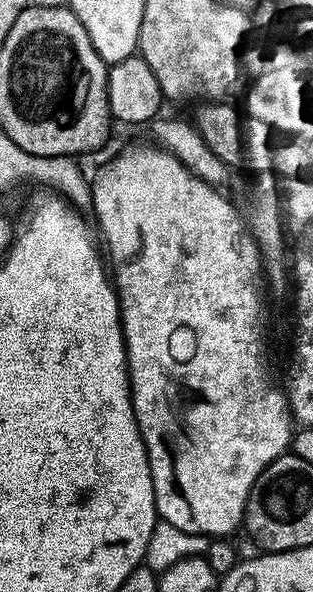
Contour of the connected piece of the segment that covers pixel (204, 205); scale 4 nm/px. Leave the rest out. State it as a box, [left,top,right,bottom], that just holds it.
[91,146,295,539]

